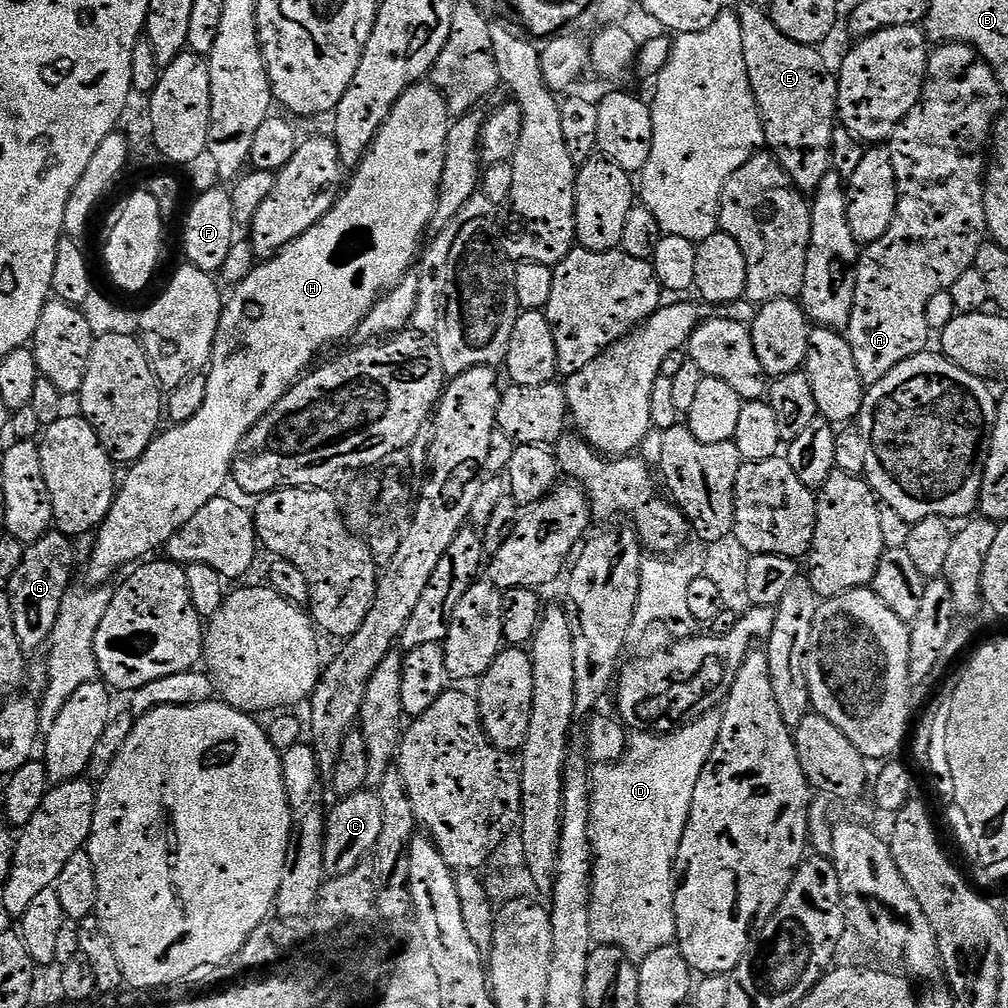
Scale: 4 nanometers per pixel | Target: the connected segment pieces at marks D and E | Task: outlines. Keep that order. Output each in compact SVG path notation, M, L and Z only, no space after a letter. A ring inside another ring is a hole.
M711 712L700 716L687 728L680 728L670 733L648 733L641 731L635 733L628 742L628 749L623 753L623 759L616 763L599 764L591 769L592 778L592 847L594 849L594 863L592 866L592 905L590 906L590 930L593 941L597 945L612 944L620 948L627 956L637 961L645 960L654 950L667 948L676 940L676 890L677 881L672 880L672 872L676 868L676 855L680 849L682 836L690 818L690 806L694 802L694 786L698 786L698 778L706 766L706 762L717 744L718 734L721 732L722 716Z
M748 2L738 8L742 26L742 54L746 54L746 70L750 74L750 86L754 90L756 105L764 123L764 142L767 151L786 170L793 184L805 194L813 193L828 175L832 156L832 135L838 132L838 80L828 69L828 64L819 56L815 47L795 44L778 26L774 26L771 15L765 9Z

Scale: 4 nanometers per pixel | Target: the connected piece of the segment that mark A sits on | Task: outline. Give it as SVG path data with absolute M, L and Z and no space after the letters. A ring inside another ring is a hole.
M940 44L931 49L928 58L928 73L924 79L924 89L920 95L920 101L906 114L906 118L894 130L890 141L890 151L894 162L894 178L896 179L896 213L894 222L890 222L890 230L878 242L867 245L860 253L860 260L856 263L856 289L854 290L854 306L850 312L850 322L846 329L846 339L850 350L854 350L854 363L858 365L858 374L865 386L877 384L898 362L906 362L906 358L917 356L925 351L928 344L928 303L939 292L947 293L954 282L967 268L973 267L976 262L978 250L986 243L986 210L984 209L984 182L986 179L986 149L990 144L990 137L994 131L994 125L1000 118L1000 113L1005 111L1006 94L1000 89L998 78L979 52L971 44Z

